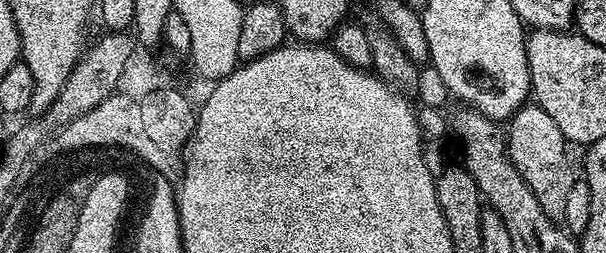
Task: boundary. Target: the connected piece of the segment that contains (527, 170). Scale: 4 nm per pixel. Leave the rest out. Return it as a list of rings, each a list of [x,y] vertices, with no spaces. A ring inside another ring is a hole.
[[[525,105],[518,108],[511,119],[507,120],[506,127],[508,127],[506,146],[514,169],[522,173],[522,181],[530,185],[530,193],[538,197],[538,205],[542,205],[542,209],[548,215],[564,216],[570,185],[578,181],[578,175],[577,172],[576,175],[572,172],[572,163],[568,160],[567,149],[569,148],[558,125],[554,125],[554,120],[550,117],[550,113],[546,113],[546,109],[535,105]]]

